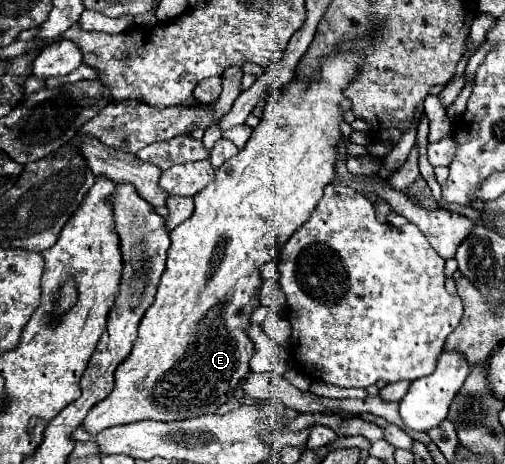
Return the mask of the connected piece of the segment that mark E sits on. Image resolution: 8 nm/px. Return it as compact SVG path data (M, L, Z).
M370 32L342 44L340 54L318 60L320 78L294 78L284 89L265 98L262 120L252 130L246 146L238 150L238 156L226 160L216 170L216 178L194 196L194 214L170 232L172 246L156 300L140 322L130 356L116 368L116 386L112 394L98 402L84 418L86 432L98 434L108 426L138 422L142 416L146 416L146 420L172 422L216 414L216 410L238 390L240 382L250 372L248 362L254 354L248 328L250 314L260 306L260 270L266 262L276 258L276 244L280 252L286 240L310 218L322 198L324 186L334 178L338 144L342 140L340 102L344 100L344 88L356 78L362 66L360 50L370 44Z

